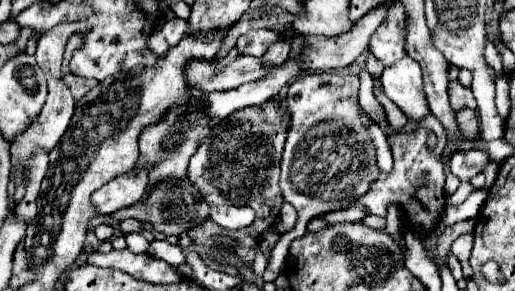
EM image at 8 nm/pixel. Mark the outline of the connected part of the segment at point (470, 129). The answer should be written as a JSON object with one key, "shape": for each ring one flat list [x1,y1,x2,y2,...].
{"shape":[[464,108,464,110,458,110,456,112,456,120,458,120,458,128,460,132,466,136,466,138,476,138,480,134,478,130,478,120,476,120,476,112,470,110,470,108]]}

